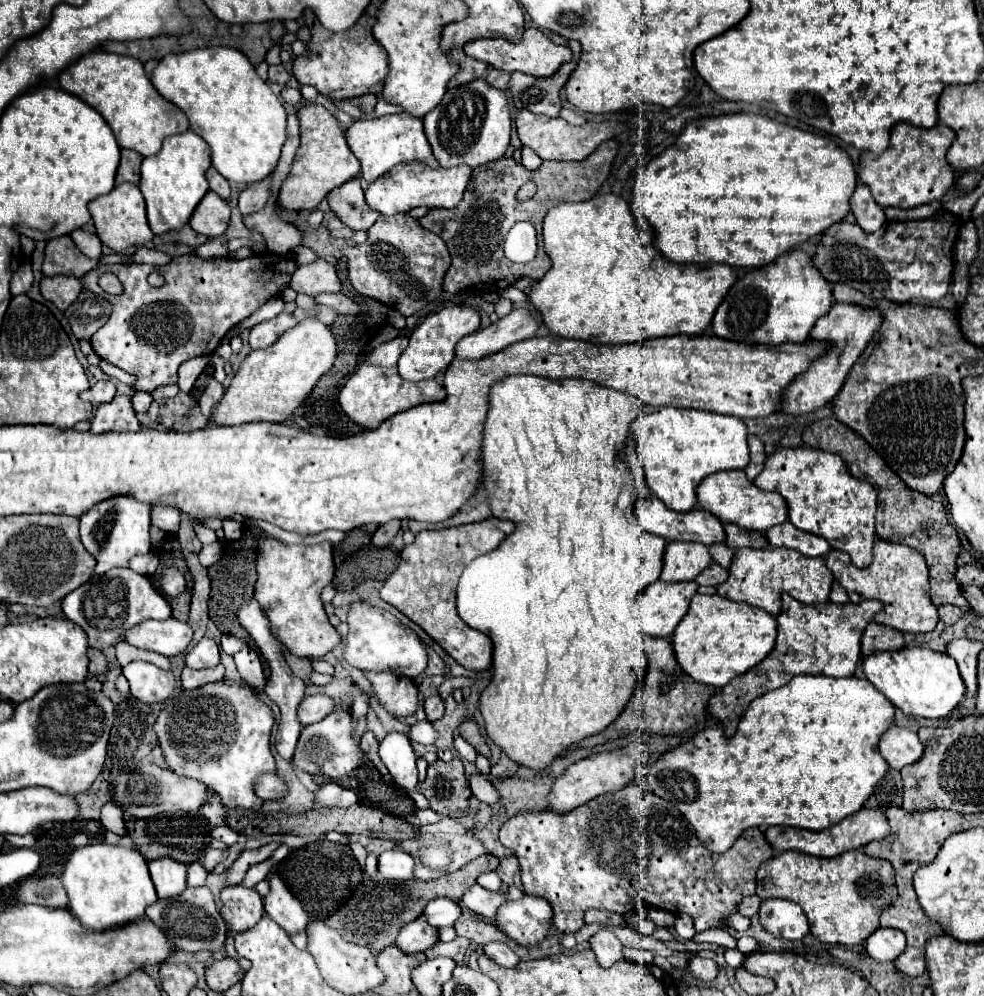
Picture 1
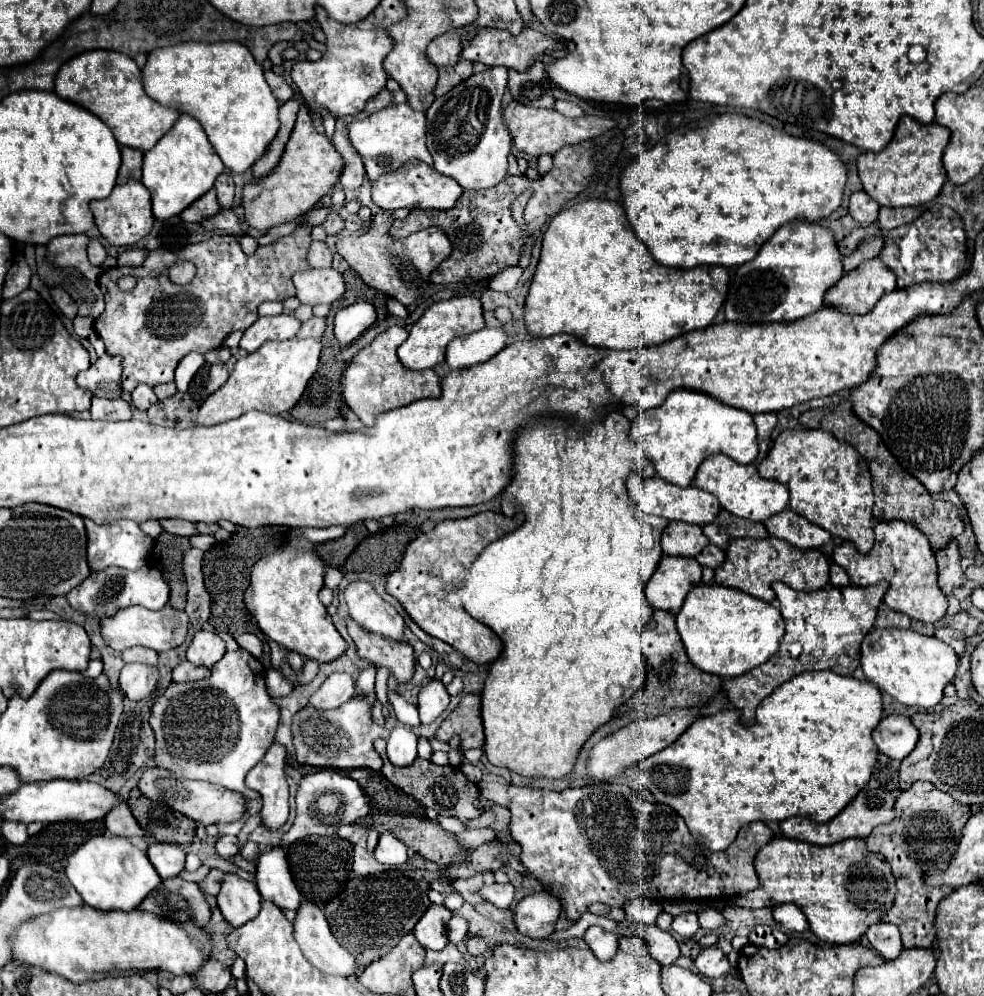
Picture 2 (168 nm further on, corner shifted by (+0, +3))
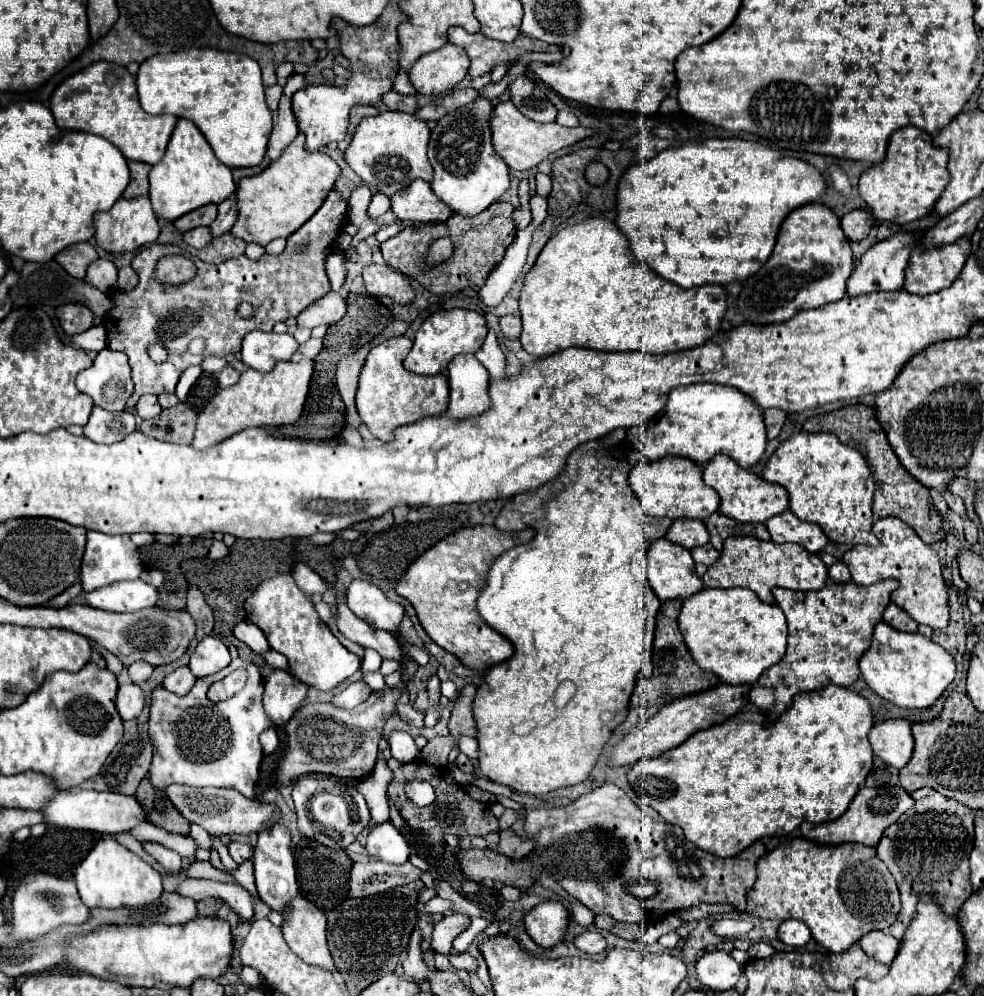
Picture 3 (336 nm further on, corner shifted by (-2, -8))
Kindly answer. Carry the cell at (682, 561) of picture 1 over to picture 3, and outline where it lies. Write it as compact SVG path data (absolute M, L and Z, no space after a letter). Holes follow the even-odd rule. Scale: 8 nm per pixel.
M675 520L671 528L667 530L665 538L669 542L683 546L685 550L693 550L697 546L709 544L709 534L707 534L705 524L697 520Z

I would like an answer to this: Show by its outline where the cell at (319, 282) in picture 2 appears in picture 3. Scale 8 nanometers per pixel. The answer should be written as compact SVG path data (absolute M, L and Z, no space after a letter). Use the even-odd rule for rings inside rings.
M331 290L329 294L319 298L319 302L313 302L311 306L307 306L297 316L297 322L299 326L307 326L307 328L315 328L321 324L329 326L341 320L343 314L345 314L345 300L335 290Z

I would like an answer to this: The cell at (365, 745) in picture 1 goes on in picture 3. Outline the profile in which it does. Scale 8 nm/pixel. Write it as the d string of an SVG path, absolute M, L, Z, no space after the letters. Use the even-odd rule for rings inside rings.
M387 760L387 766L391 768L393 772L393 780L389 784L389 790L387 794L391 796L391 800L395 802L395 806L399 808L401 816L409 822L409 826L413 826L415 830L421 830L427 838L427 842L431 846L441 846L443 844L443 834L449 832L453 836L485 836L489 832L495 832L497 830L497 818L491 814L491 810L487 810L487 804L481 804L477 800L473 800L449 774L447 768L437 768L437 766L431 766L423 760L415 760L415 762L409 762L409 764L399 764L397 760ZM409 780L425 780L429 782L433 788L435 788L435 802L429 804L429 806L415 806L407 796L405 796L405 784Z

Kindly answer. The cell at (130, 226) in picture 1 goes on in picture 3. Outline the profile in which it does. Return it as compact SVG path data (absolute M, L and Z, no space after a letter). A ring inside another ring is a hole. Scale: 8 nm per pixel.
M139 196L139 198L119 198L111 210L107 212L97 212L93 216L95 220L95 240L97 244L113 254L123 254L123 252L131 252L137 250L145 244L153 244L159 236L159 224L157 224L157 216L151 208L151 202L147 196Z

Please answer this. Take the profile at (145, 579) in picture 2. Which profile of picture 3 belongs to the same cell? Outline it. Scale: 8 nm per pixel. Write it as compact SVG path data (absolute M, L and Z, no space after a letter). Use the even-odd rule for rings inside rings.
M143 580L115 582L111 586L87 592L87 596L85 596L87 606L99 608L99 610L109 610L109 612L155 608L157 602L159 602L157 588Z

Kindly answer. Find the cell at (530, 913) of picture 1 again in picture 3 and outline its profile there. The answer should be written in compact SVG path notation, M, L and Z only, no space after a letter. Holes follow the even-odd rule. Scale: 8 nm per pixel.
M541 902L525 916L525 930L531 940L543 948L559 944L567 930L567 910L559 902Z

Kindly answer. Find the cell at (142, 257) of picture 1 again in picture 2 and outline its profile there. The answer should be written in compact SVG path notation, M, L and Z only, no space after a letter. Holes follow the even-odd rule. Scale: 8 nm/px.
M125 249L117 263L119 267L141 267L145 261L145 249Z

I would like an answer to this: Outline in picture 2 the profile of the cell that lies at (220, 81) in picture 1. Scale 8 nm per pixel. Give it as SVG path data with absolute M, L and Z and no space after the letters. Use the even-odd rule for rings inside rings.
M187 41L175 47L161 47L147 55L141 77L143 89L151 99L199 119L229 171L247 171L277 135L279 103L263 77L263 69L241 43Z

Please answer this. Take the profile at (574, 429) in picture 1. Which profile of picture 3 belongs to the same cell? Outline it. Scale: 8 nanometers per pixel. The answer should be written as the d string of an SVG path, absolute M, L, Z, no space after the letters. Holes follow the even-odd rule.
M603 440L587 442L569 456L565 472L555 482L547 482L545 486L541 486L537 490L523 492L523 494L507 500L505 508L501 510L501 514L495 522L495 526L501 530L523 530L523 526L535 528L535 538L531 542L503 552L493 562L493 566L489 568L489 574L485 578L485 584L479 592L479 598L477 598L477 612L479 612L481 620L485 620L489 628L503 634L507 640L511 640L513 648L515 648L515 654L507 662L493 666L485 674L483 684L477 688L473 708L475 708L477 726L479 726L479 730L477 730L479 768L481 768L481 774L487 776L489 780L493 780L497 784L505 784L517 792L543 796L557 788L581 784L589 776L589 772L591 772L595 760L599 758L605 742L609 740L613 728L617 728L625 720L627 710L629 710L629 700L635 692L639 675L650 677L653 673L653 630L655 630L661 602L653 594L651 584L647 582L647 566L643 566L643 562L647 562L649 544L665 536L667 528L671 526L671 520L669 518L651 518L649 514L643 514L643 506L639 506L639 500L635 498L635 492L629 486L629 474L637 466L637 462L639 460L611 458L611 454L607 454L607 450L603 446Z

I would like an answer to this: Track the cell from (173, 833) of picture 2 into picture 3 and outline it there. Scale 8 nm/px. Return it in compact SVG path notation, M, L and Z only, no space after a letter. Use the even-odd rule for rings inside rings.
M143 778L143 782L139 784L135 798L143 806L143 810L147 814L147 822L151 822L171 834L181 834L181 836L189 834L191 824L175 810L175 806L165 796L165 792L153 788L147 778Z

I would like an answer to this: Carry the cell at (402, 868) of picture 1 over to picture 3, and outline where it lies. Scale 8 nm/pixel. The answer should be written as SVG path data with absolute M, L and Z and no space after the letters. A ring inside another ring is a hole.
M389 822L381 826L371 826L365 848L371 854L371 858L387 864L401 866L409 860L409 846L405 838Z

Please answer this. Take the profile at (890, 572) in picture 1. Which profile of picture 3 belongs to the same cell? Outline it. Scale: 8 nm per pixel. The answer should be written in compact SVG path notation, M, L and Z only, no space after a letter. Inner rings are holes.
M899 518L875 520L873 532L879 538L879 546L855 546L843 556L853 582L859 586L871 586L889 578L899 580L899 588L895 594L891 594L891 602L905 610L917 624L931 626L933 630L943 630L949 622L949 606L947 588L941 574L943 566L937 552Z

